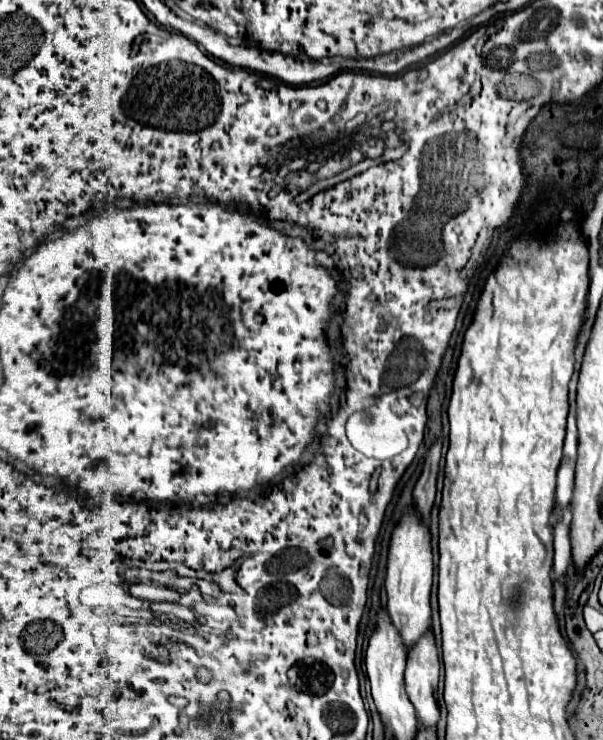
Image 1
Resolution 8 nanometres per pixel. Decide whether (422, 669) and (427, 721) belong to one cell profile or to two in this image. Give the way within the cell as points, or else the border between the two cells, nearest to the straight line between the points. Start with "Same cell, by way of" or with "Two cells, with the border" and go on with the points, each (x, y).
Same cell, by way of (424, 695)

